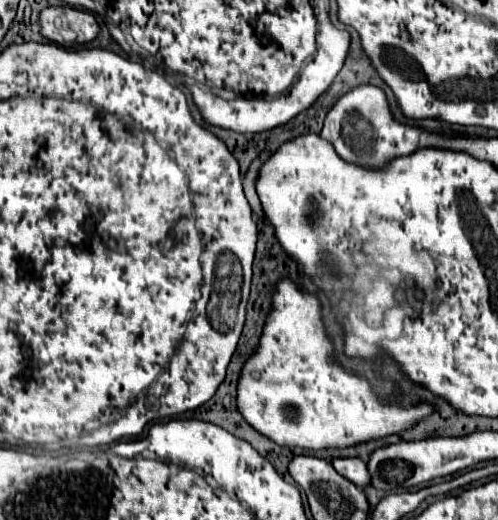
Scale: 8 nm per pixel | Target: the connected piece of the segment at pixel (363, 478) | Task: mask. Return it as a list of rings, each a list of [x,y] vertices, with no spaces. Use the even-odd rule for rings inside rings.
[[[333,458],[331,464],[341,476],[351,480],[353,484],[357,484],[361,488],[369,484],[369,474],[367,474],[365,462],[361,458]]]

